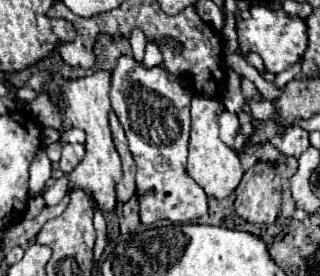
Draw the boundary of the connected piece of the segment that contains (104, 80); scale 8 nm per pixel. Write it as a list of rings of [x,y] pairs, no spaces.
[[[98,71],[92,77],[66,81],[62,77],[54,77],[44,89],[42,86],[49,78],[49,73],[38,72],[33,74],[26,86],[38,93],[38,97],[26,105],[26,109],[42,123],[42,127],[54,129],[72,129],[80,127],[86,131],[86,157],[80,165],[68,175],[68,191],[82,189],[92,195],[92,199],[102,207],[102,211],[112,211],[116,207],[116,183],[122,179],[120,157],[114,149],[110,127],[108,127],[108,111],[110,111],[110,73]]]

